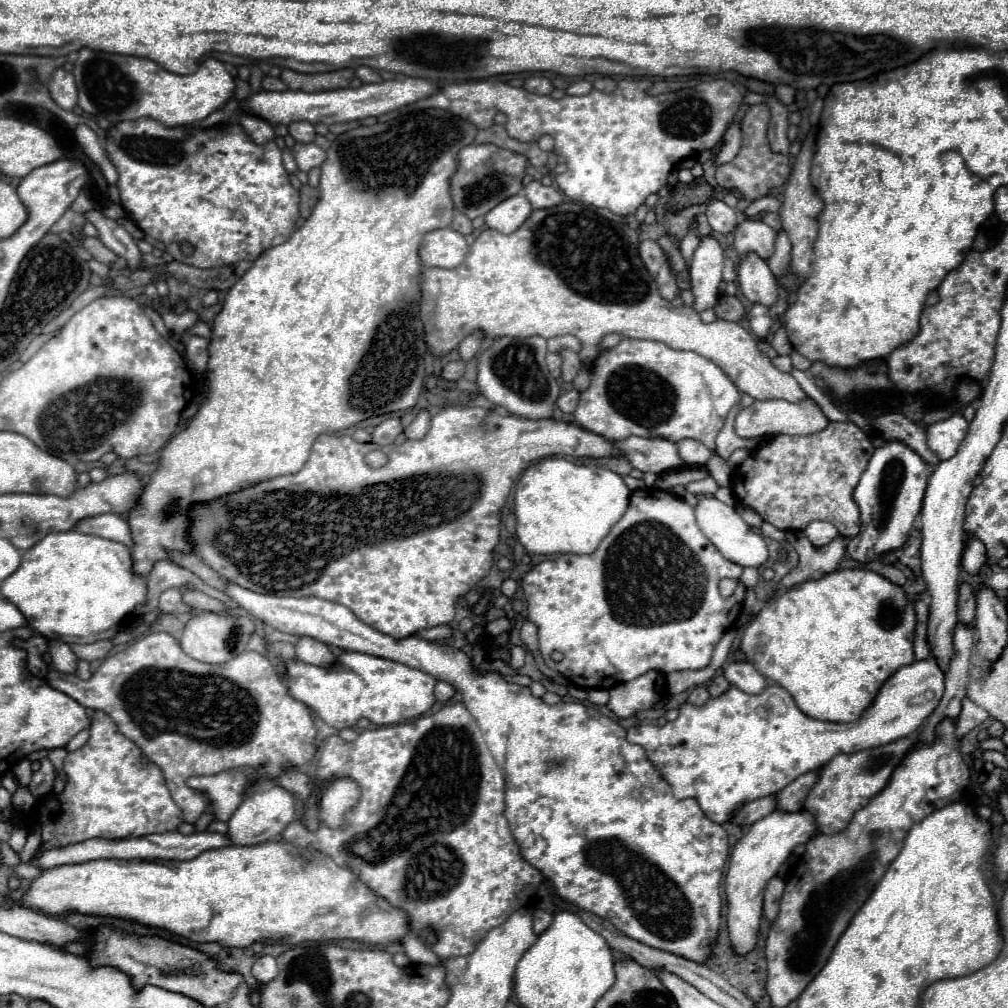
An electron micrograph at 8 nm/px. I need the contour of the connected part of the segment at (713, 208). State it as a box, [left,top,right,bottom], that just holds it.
[705,199,737,233]

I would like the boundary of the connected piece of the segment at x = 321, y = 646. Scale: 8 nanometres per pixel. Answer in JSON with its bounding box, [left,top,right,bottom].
[295,637,337,667]

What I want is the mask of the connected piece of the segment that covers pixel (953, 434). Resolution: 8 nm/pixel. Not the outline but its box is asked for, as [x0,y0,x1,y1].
[927,415,969,459]

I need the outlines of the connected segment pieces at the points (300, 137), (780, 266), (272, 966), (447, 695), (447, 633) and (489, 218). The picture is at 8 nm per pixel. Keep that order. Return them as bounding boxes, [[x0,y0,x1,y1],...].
[[289,121,315,143],[767,231,791,277],[251,955,277,983],[435,681,455,703],[415,625,452,641],[485,195,533,233]]

